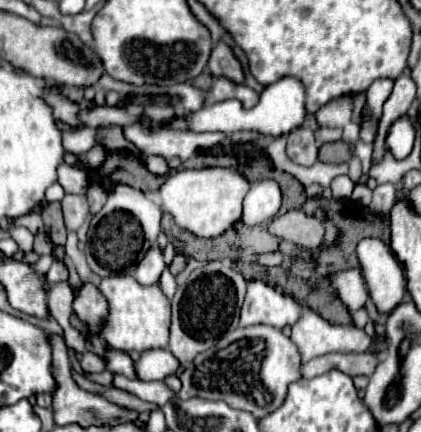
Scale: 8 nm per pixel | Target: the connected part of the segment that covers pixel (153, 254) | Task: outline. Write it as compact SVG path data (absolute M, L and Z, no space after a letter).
M152 247L144 259L138 263L138 269L136 269L136 281L140 285L154 285L158 283L160 279L160 273L166 269L164 265L164 257L160 253L158 247Z

